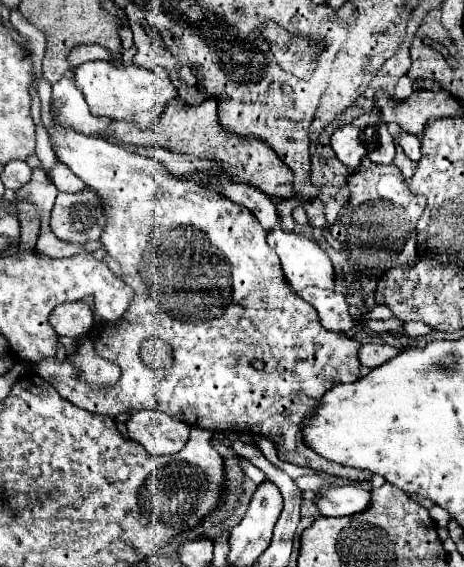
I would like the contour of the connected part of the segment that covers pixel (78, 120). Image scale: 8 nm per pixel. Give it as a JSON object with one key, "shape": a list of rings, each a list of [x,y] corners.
{"shape":[[[62,77],[52,87],[52,109],[56,111],[56,121],[64,127],[72,127],[84,135],[102,135],[108,127],[108,119],[100,119],[90,113],[84,95],[76,89],[70,77]]]}

